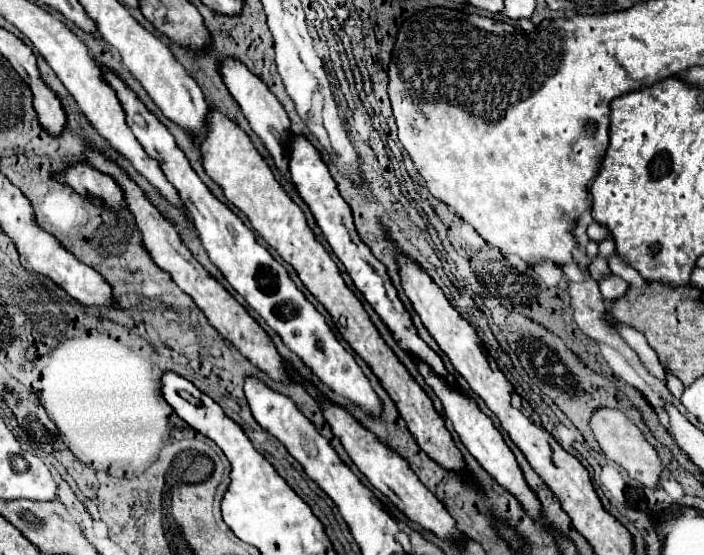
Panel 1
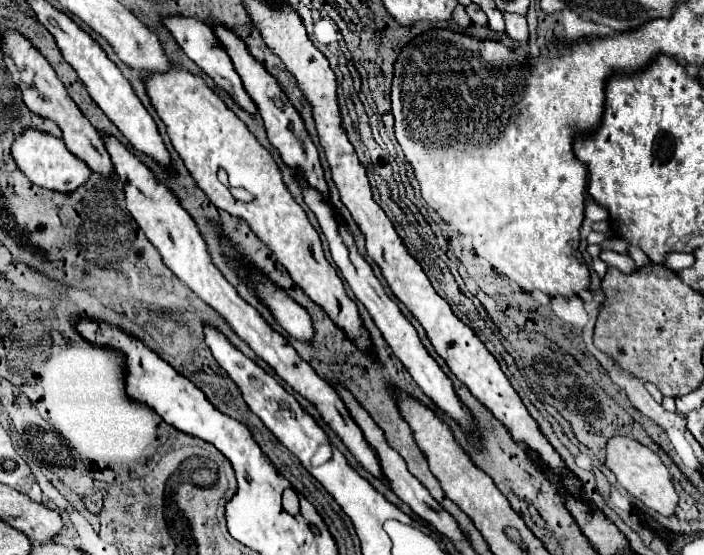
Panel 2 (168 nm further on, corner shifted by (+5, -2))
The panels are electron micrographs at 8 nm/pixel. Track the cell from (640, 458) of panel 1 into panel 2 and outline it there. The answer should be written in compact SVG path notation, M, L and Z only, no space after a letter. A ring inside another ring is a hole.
M615 436L607 444L607 468L617 476L617 482L635 498L639 498L647 508L663 514L663 516L675 516L679 496L675 492L675 486L671 482L669 470L663 466L659 456L645 448L643 444L625 438L625 436Z

